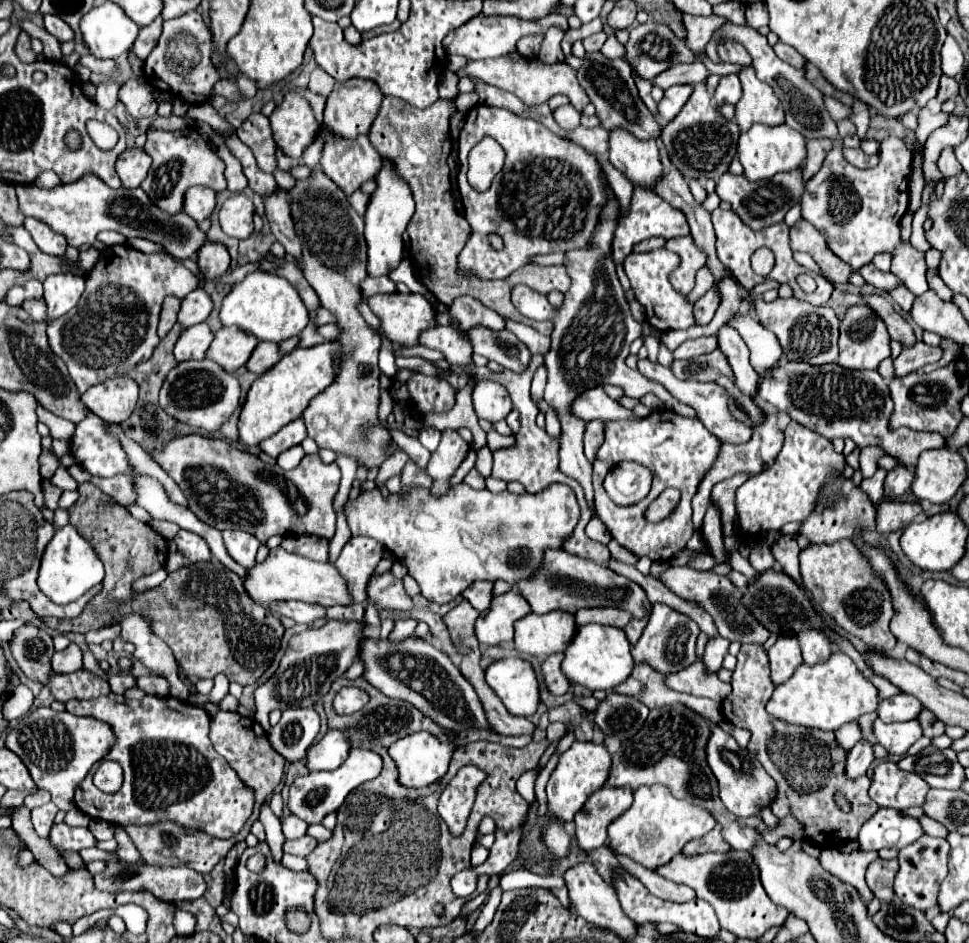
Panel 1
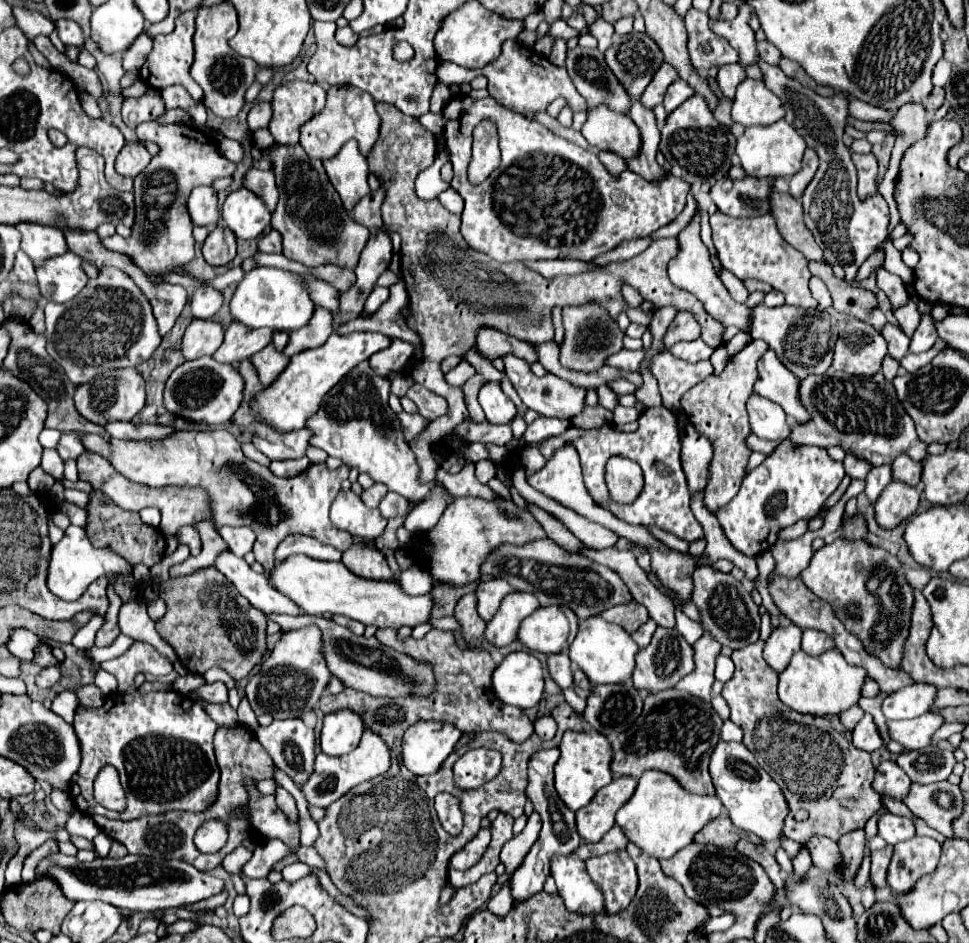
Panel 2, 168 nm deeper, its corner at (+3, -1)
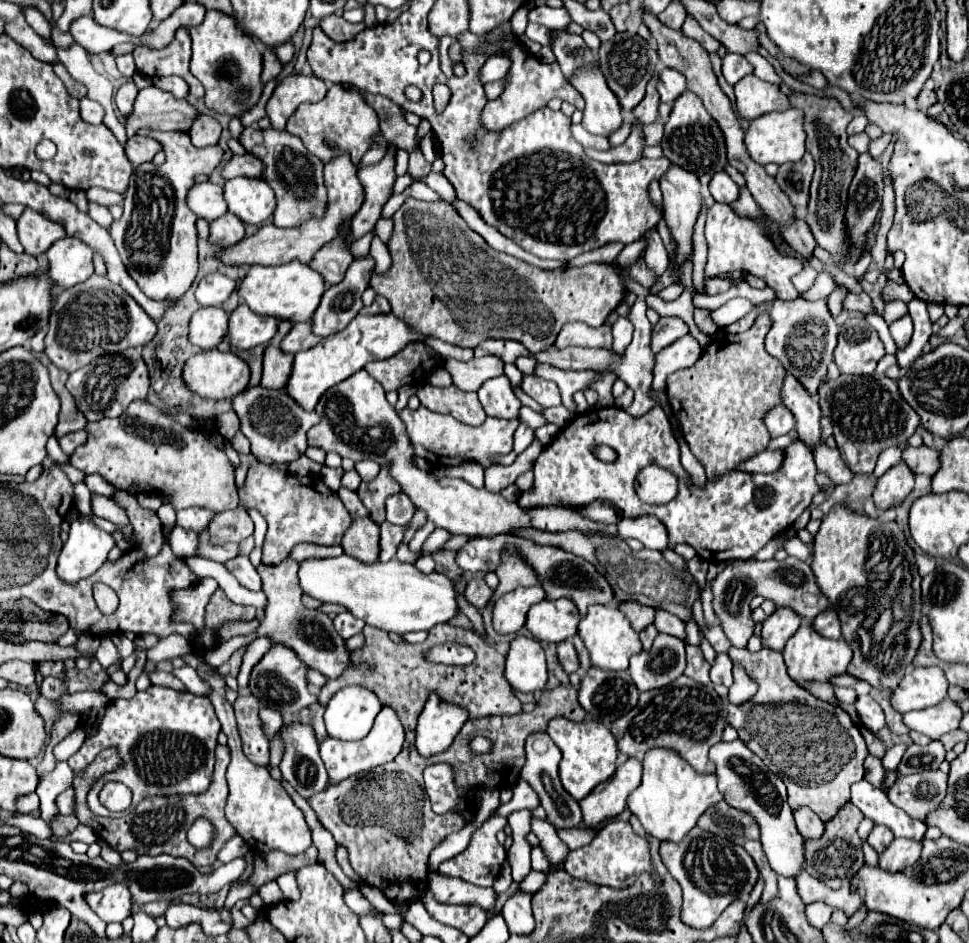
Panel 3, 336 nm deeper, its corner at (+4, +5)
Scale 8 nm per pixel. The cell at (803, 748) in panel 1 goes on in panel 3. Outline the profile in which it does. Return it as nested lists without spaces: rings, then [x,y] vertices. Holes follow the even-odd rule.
[[[730,648],[728,656],[732,662],[742,664],[760,684],[748,702],[728,706],[728,724],[736,728],[740,740],[786,784],[790,808],[808,806],[822,820],[830,820],[838,808],[850,802],[850,786],[864,778],[868,748],[860,730],[844,710],[832,704],[830,710],[826,710],[826,702],[798,688],[798,684],[790,680],[780,652],[764,648],[752,654]]]

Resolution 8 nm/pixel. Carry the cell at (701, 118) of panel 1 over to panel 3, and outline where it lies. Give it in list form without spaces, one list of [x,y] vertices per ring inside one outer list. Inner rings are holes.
[[[686,90],[686,92],[682,92],[680,98],[676,98],[670,118],[666,122],[662,150],[670,162],[674,162],[698,176],[702,176],[706,172],[714,174],[718,170],[724,170],[724,164],[726,164],[724,136],[720,132],[718,124],[714,122],[714,118],[702,106],[702,100],[694,92]]]

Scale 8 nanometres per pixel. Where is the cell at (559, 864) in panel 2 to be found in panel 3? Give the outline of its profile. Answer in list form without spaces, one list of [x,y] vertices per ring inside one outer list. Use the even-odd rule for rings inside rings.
[[[532,816],[532,832],[540,838],[540,846],[544,848],[550,864],[564,862],[568,856],[568,848],[564,842],[556,836],[556,828],[548,820],[540,820]]]

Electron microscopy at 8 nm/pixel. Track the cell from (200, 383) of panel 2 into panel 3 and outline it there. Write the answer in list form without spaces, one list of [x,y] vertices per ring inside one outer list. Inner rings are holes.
[[[206,350],[192,356],[184,366],[184,382],[202,398],[234,398],[246,390],[248,380],[248,364],[234,352]]]

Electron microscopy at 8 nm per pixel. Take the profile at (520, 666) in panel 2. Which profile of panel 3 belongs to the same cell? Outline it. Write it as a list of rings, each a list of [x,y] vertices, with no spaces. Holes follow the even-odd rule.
[[[516,636],[506,656],[506,680],[518,692],[536,692],[546,686],[546,654],[536,638]]]

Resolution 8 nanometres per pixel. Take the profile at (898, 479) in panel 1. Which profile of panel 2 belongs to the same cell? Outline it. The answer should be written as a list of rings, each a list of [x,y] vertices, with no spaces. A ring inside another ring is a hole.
[[[899,456],[899,458],[893,460],[893,480],[899,480],[907,486],[917,486],[919,484],[921,470],[923,470],[923,464],[913,462],[911,458]]]

